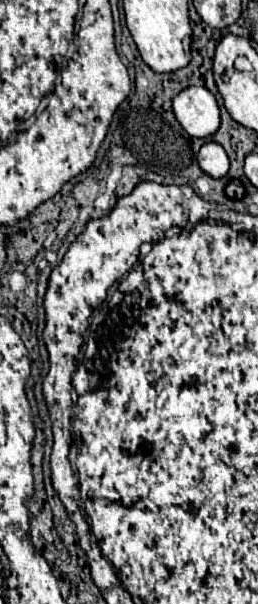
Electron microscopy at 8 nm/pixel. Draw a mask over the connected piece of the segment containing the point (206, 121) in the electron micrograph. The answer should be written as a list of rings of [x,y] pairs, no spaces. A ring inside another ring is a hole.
[[[186,87],[174,97],[174,115],[192,137],[212,137],[220,127],[216,97],[206,87]]]

